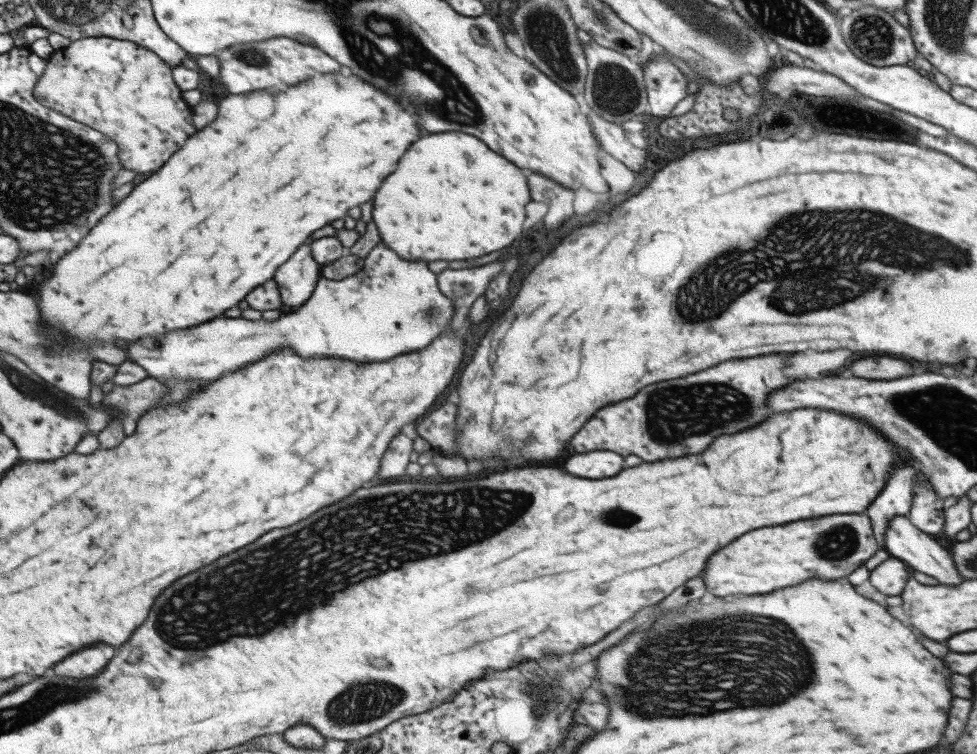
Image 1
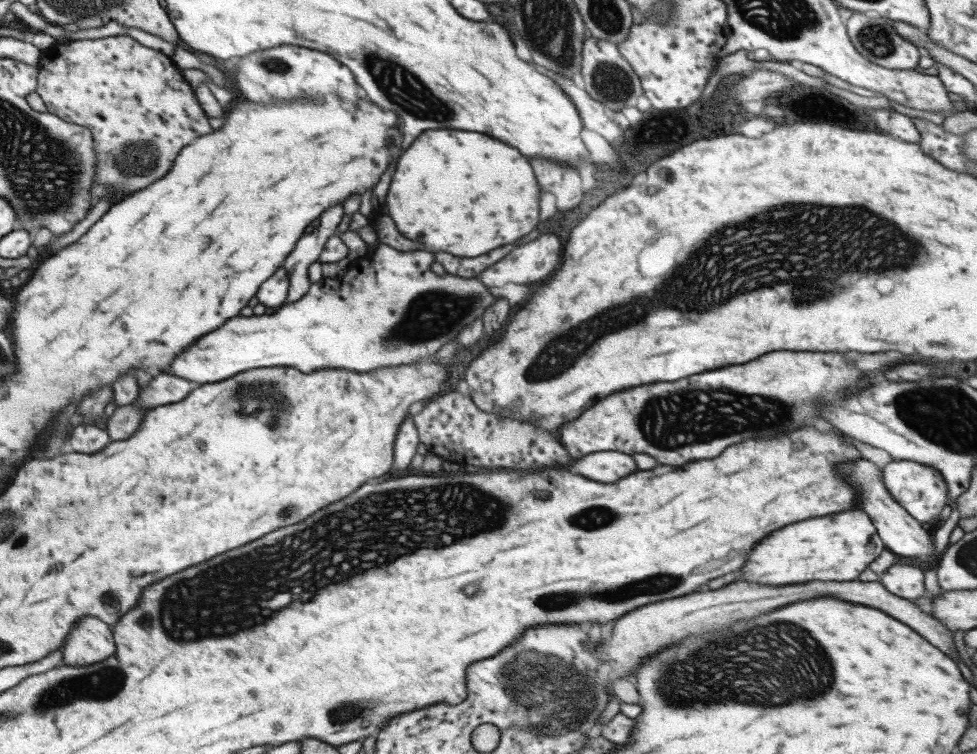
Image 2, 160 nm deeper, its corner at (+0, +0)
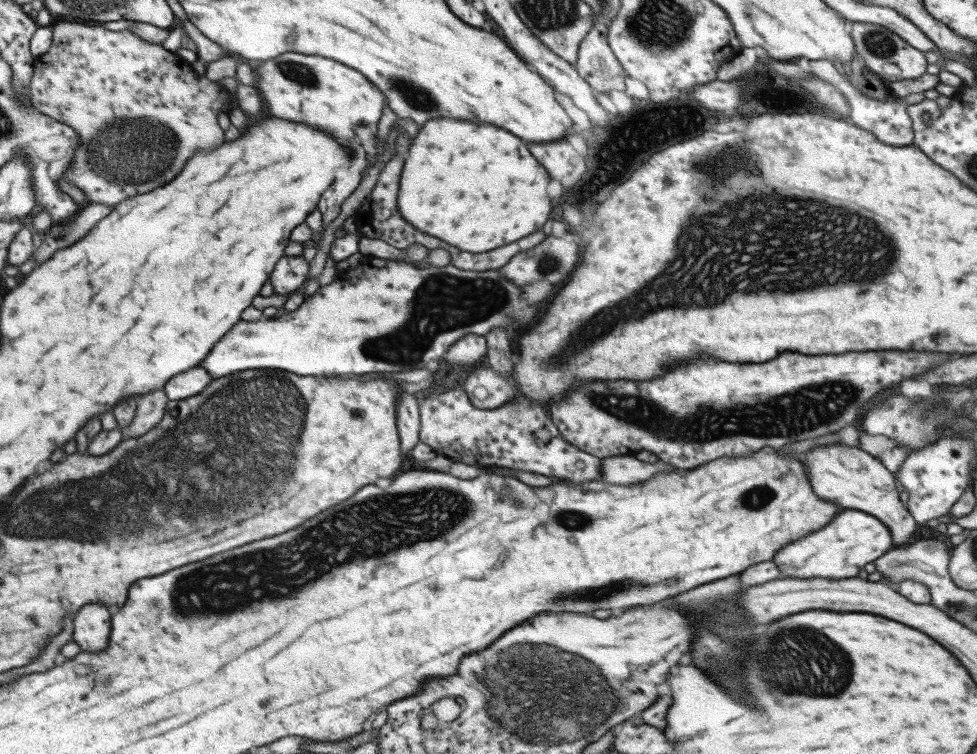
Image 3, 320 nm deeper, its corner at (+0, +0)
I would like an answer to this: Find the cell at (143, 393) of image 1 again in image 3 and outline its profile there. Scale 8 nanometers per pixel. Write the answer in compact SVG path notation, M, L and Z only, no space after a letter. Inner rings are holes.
M197 365L189 371L179 373L165 383L161 390L168 400L179 400L193 396L209 384L211 381L209 374L205 374L205 370L199 367Z

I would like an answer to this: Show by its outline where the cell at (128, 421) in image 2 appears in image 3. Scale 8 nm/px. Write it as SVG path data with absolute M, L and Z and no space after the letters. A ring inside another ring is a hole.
M157 389L141 394L136 400L135 414L129 426L118 427L123 438L133 439L153 428L161 420L168 398L161 389Z

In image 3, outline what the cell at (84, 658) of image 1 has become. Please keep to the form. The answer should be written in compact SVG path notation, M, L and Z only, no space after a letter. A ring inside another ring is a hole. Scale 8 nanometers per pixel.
M89 604L74 616L73 641L81 644L82 651L99 652L107 648L109 612L101 604Z

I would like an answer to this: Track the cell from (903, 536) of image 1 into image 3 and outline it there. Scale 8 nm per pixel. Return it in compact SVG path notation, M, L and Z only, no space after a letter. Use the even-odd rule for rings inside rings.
M827 444L797 455L804 466L804 475L813 494L825 502L832 502L842 510L866 512L878 518L890 530L894 546L907 545L915 532L915 521L903 507L897 493L899 487L879 459L863 452L859 447Z

